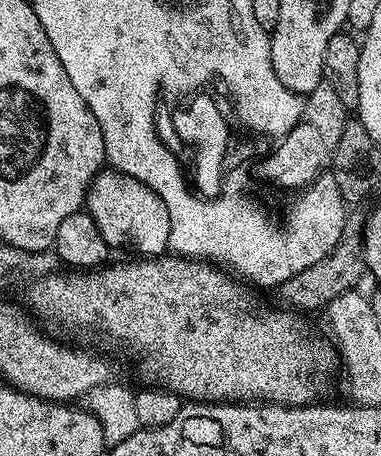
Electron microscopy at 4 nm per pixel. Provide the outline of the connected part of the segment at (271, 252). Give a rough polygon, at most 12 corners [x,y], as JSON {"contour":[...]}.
{"contour":[[329,174],[278,224],[245,194],[162,192],[174,255],[274,290],[337,246]]}

